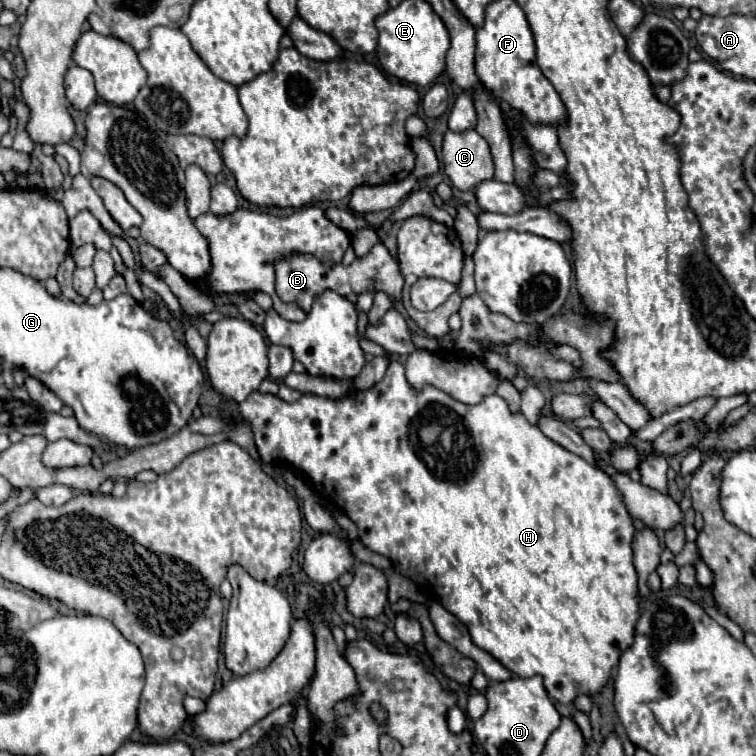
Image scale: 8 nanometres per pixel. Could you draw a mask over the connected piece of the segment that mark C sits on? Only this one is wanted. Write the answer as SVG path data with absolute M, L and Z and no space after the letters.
M475 131L445 133L443 169L459 191L475 189L477 183L493 177L493 159L489 143Z

